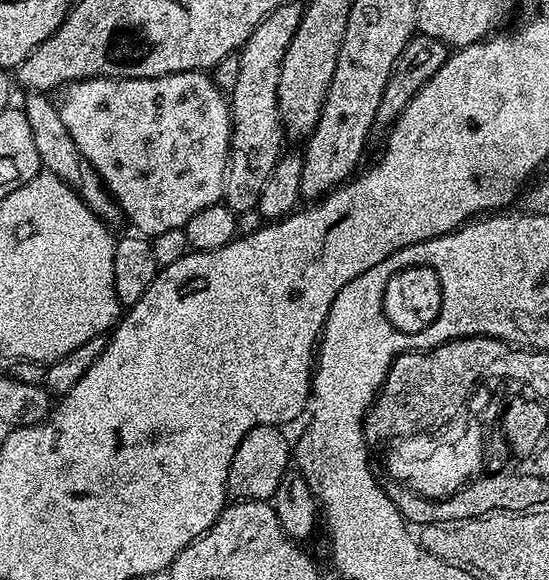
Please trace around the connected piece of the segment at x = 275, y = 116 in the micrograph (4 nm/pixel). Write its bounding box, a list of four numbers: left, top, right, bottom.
[222,2,301,214]

